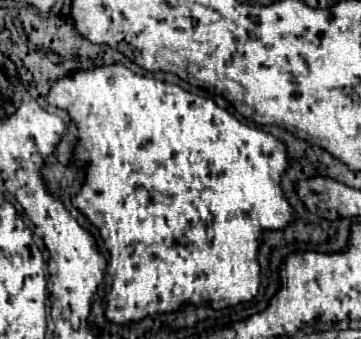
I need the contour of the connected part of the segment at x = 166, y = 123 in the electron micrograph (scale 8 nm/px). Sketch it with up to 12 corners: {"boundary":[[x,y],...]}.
{"boundary":[[77,71],[73,205],[107,319],[259,289],[285,145],[211,98]]}

